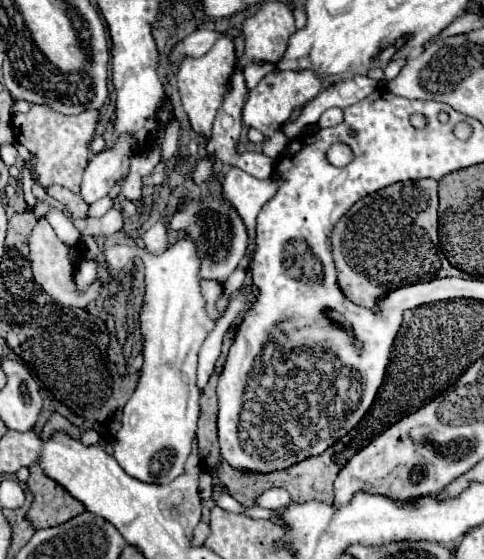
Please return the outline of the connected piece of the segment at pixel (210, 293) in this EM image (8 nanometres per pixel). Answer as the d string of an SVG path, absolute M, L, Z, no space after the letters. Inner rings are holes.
M205 279L205 281L201 283L201 287L203 287L205 301L207 301L207 313L209 313L209 317L211 317L213 321L217 321L217 319L221 317L221 313L217 311L215 303L217 303L217 299L221 299L221 297L225 295L223 283L215 283L213 279Z

